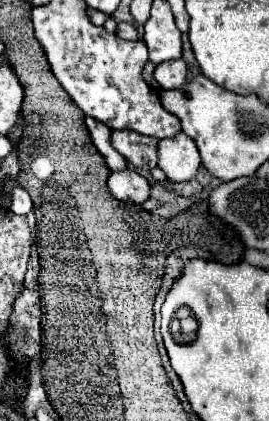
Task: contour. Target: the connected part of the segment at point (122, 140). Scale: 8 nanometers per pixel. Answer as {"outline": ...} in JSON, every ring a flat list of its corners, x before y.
{"outline":[[112,130,110,134,112,146,138,170,156,168,156,138,146,138,142,134,134,134,132,130]]}

